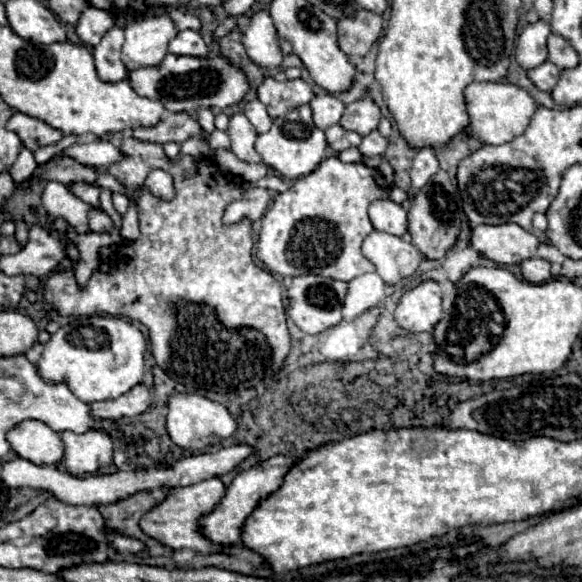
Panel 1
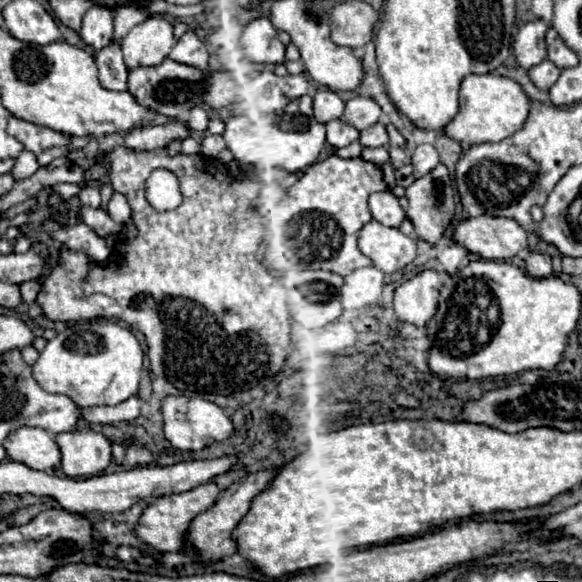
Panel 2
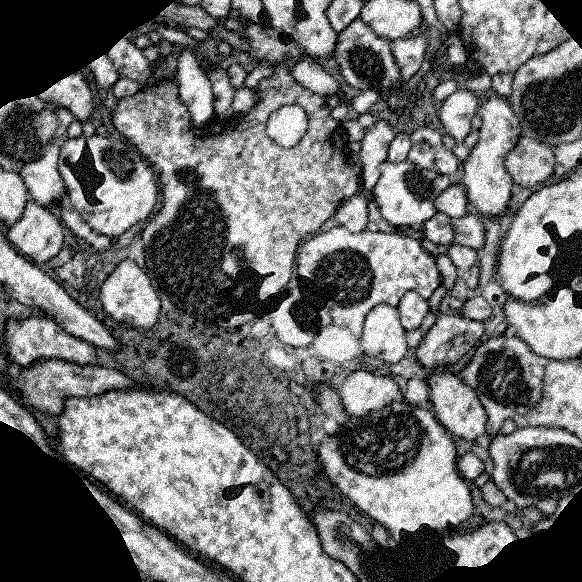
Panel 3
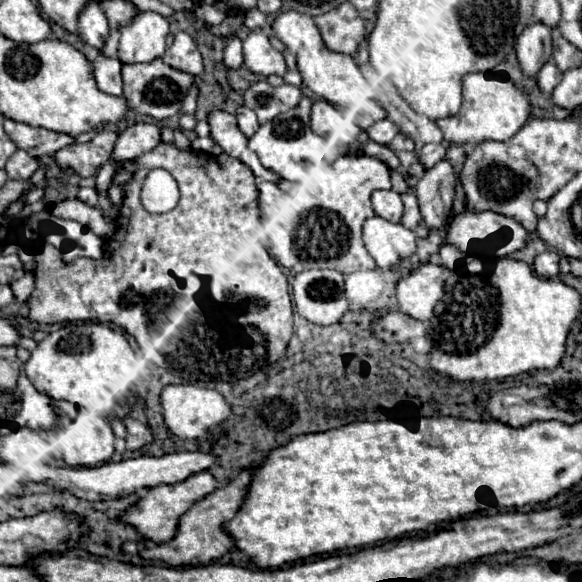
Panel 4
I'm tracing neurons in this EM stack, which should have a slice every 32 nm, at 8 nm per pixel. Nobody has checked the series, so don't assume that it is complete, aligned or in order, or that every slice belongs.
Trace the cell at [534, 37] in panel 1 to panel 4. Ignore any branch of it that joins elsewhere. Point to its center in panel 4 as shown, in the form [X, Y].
[534, 49]

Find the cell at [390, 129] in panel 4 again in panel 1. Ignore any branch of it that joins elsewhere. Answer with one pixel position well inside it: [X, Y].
[374, 144]

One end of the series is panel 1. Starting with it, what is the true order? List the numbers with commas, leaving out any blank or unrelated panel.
1, 2, 3, 4

